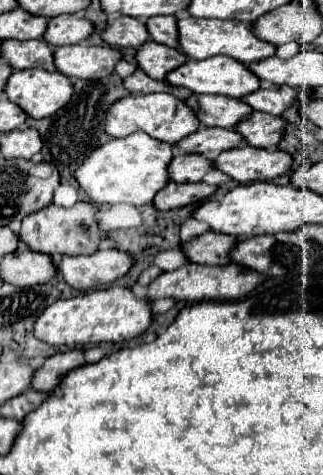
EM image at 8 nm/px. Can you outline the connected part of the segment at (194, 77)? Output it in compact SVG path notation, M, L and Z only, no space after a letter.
M212 56L208 60L188 60L180 68L172 70L166 76L166 80L174 86L190 88L196 94L226 94L232 98L244 98L260 88L260 78L254 72L250 72L246 64L228 56Z

